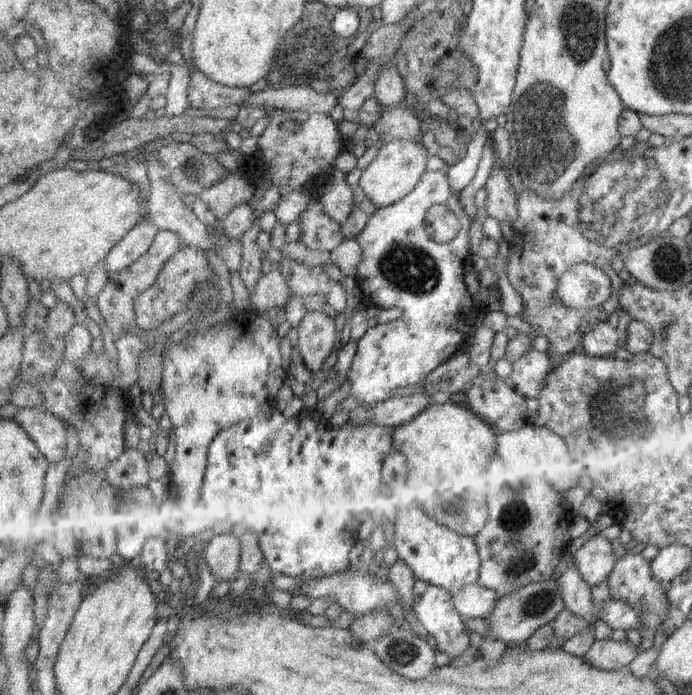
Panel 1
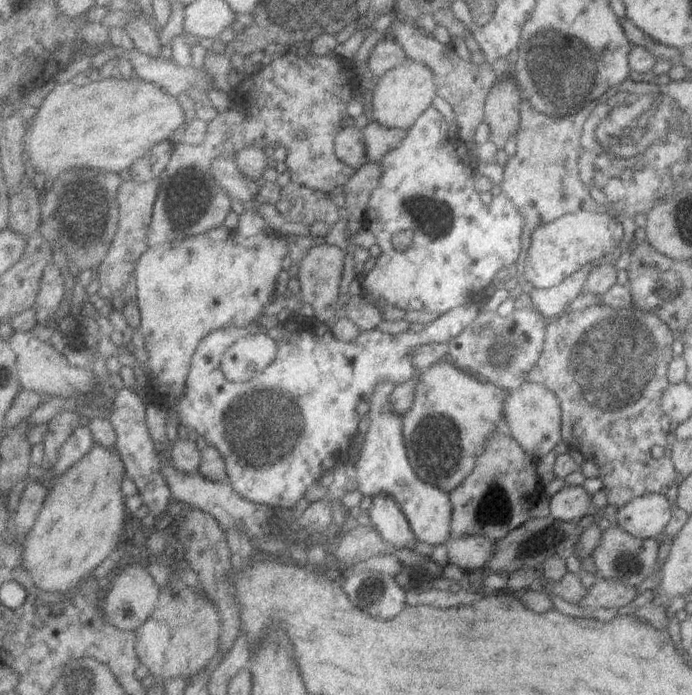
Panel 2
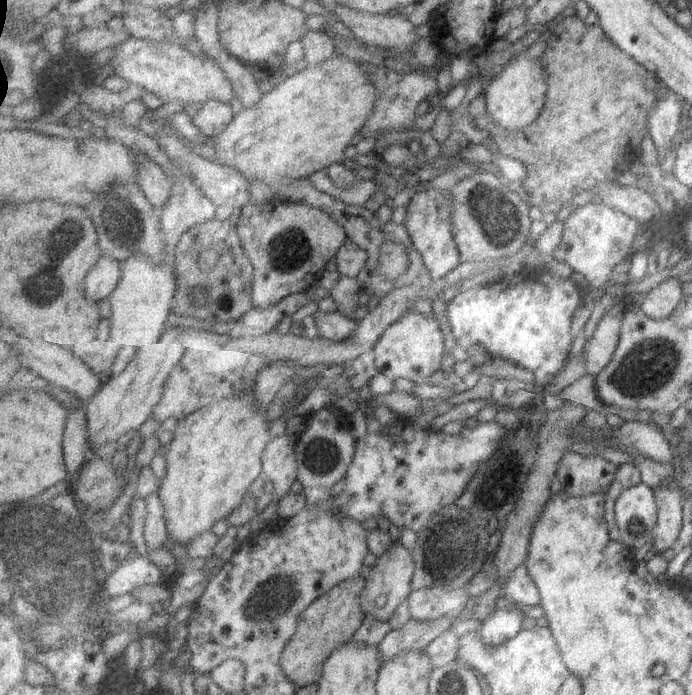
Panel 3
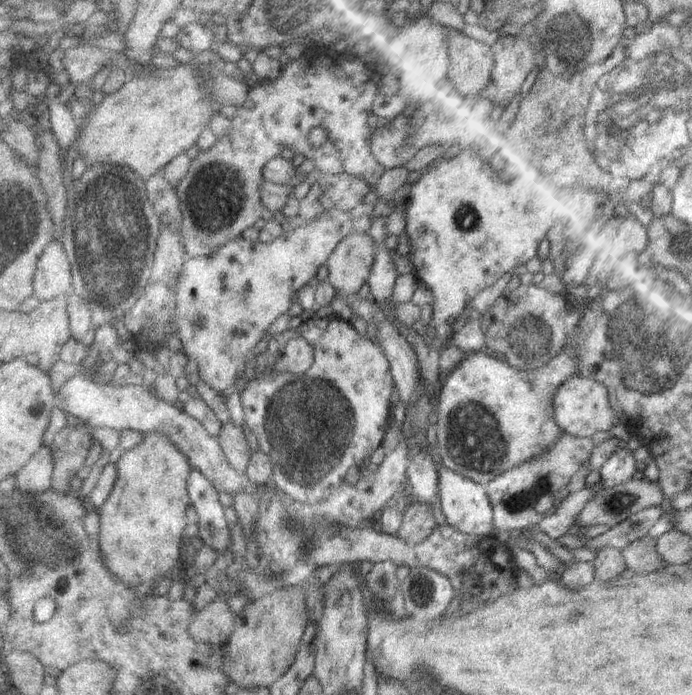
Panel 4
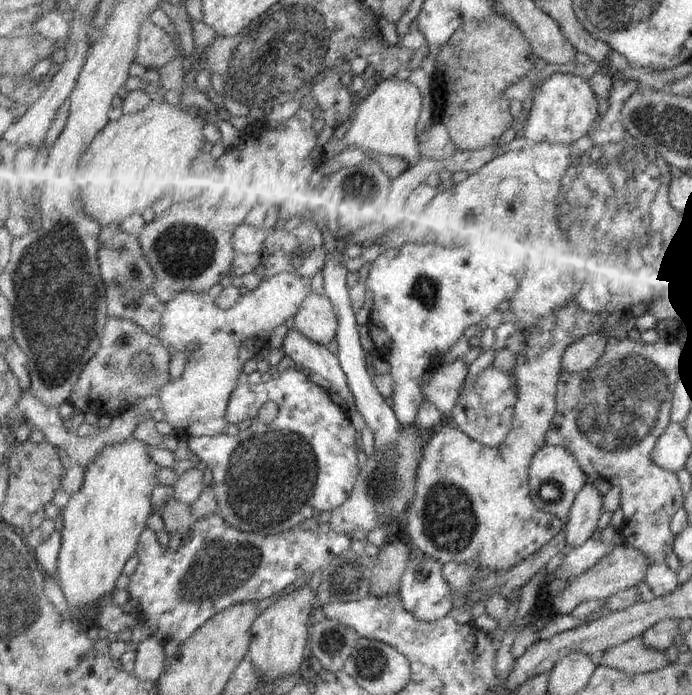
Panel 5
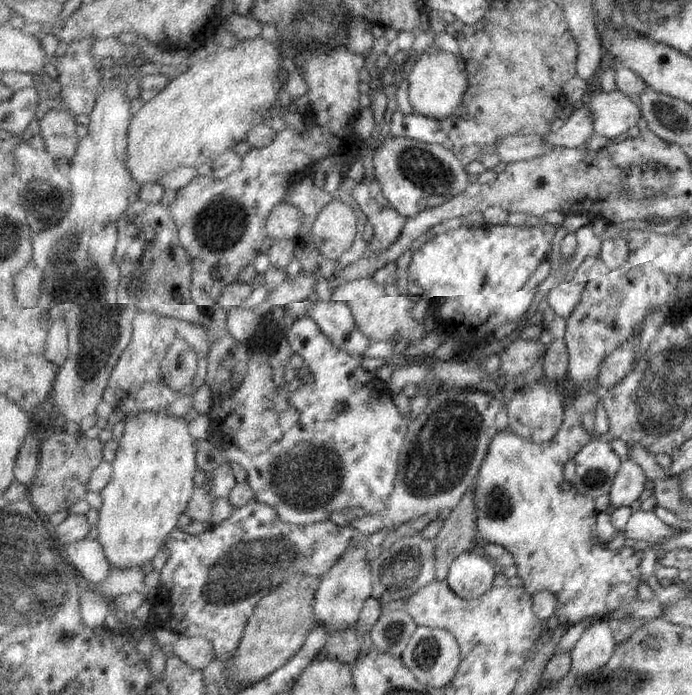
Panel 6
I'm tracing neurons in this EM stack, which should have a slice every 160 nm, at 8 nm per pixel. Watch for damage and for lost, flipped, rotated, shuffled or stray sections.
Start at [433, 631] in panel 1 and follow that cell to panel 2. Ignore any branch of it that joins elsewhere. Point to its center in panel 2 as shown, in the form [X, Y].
[386, 513]

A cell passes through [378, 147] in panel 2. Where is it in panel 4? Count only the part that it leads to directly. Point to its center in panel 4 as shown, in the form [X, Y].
[437, 122]

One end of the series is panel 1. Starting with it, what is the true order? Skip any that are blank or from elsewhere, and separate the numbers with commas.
1, 2, 4, 5, 6, 3

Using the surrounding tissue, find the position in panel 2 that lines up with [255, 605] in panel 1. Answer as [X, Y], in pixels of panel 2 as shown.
[226, 530]

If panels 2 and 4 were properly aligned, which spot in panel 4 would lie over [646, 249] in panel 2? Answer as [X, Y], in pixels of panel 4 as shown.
[662, 210]

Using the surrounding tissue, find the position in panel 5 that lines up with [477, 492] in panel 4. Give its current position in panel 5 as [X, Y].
[438, 571]

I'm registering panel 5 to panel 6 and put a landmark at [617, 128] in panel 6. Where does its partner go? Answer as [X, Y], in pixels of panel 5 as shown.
[582, 132]

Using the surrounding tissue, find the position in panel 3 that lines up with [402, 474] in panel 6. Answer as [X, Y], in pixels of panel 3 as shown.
[448, 508]

